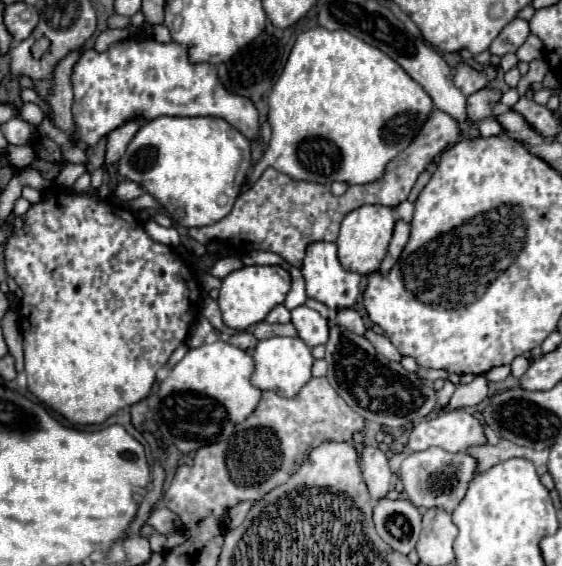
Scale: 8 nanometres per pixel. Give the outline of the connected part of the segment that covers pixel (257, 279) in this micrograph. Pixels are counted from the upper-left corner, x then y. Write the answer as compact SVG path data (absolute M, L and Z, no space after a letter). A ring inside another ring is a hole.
M243 266L239 270L233 270L229 276L223 278L219 290L219 308L225 326L247 330L249 326L263 322L275 306L283 304L289 290L291 274L281 266Z

